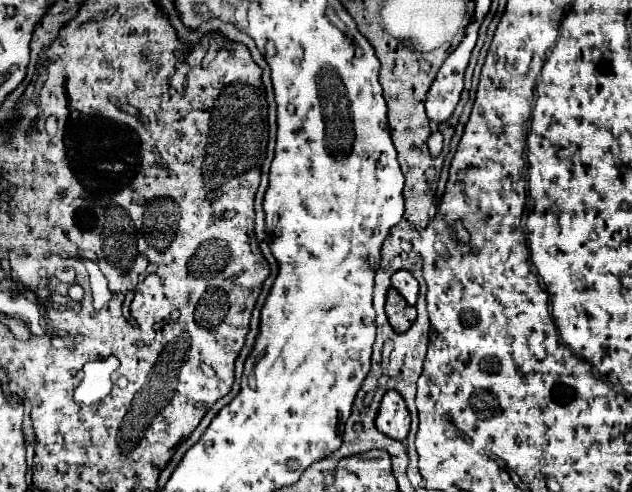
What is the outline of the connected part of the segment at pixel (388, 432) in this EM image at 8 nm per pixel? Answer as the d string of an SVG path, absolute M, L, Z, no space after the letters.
M395 390L385 392L381 406L379 406L379 414L375 418L375 426L379 428L379 432L383 432L385 436L393 440L403 442L409 434L409 422L411 422L409 410L401 394Z

